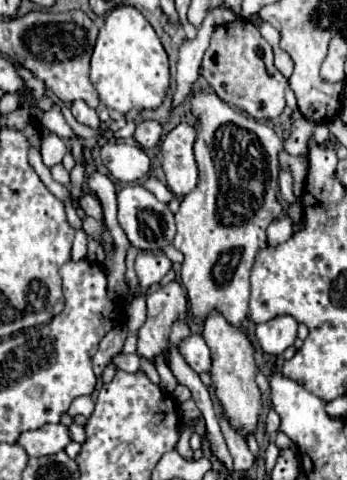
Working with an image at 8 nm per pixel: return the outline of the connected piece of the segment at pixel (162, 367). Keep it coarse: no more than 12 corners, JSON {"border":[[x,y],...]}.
{"border":[[155,359],[155,369],[161,375],[163,391],[173,395],[179,383],[173,377],[171,369]]}

